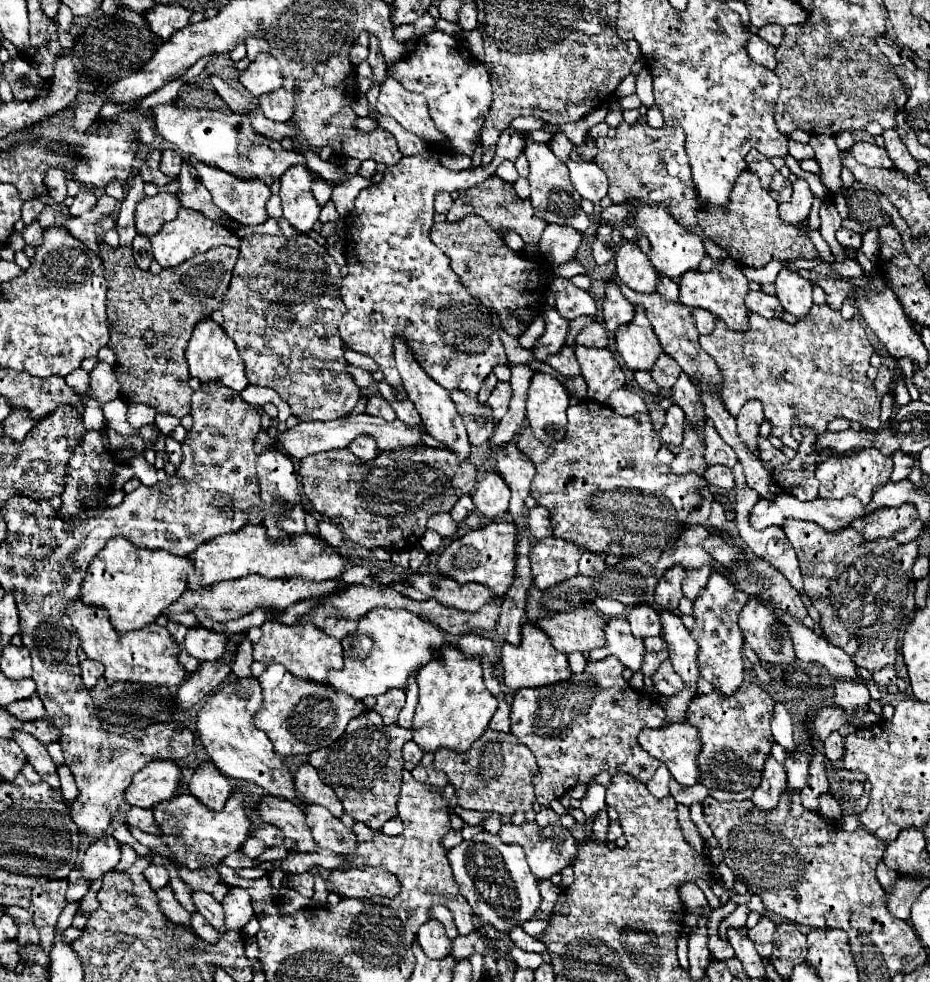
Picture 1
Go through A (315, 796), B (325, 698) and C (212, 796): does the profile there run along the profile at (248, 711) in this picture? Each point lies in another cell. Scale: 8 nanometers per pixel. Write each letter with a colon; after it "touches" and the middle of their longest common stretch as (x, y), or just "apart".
A: touches (295, 792)
B: touches (259, 728)
C: touches (219, 769)

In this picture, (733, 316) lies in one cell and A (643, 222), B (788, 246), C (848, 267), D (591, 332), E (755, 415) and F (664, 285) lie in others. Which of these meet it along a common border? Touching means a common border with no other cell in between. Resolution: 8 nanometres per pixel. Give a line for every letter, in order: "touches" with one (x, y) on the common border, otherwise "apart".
A: touches (686, 271)
B: touches (724, 250)
C: apart
D: apart
E: apart
F: touches (677, 290)

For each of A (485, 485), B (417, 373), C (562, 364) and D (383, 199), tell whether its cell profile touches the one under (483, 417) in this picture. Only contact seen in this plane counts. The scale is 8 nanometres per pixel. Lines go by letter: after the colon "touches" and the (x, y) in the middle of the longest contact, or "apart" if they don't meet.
A: apart
B: touches (460, 418)
C: apart
D: touches (464, 392)

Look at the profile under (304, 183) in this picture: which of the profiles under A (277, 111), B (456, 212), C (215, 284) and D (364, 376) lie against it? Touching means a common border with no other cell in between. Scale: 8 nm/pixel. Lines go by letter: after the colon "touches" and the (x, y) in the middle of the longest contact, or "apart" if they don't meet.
A: apart
B: apart
C: apart
D: apart

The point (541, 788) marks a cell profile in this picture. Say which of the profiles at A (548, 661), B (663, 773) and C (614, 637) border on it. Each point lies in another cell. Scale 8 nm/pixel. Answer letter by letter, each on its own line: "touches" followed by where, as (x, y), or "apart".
A: touches (545, 684)
B: touches (654, 773)
C: touches (606, 657)

